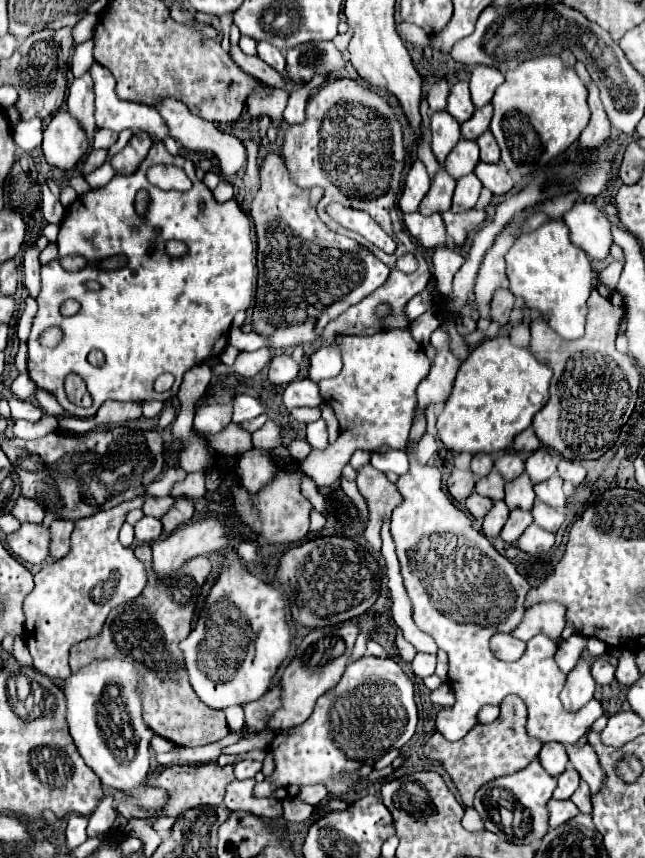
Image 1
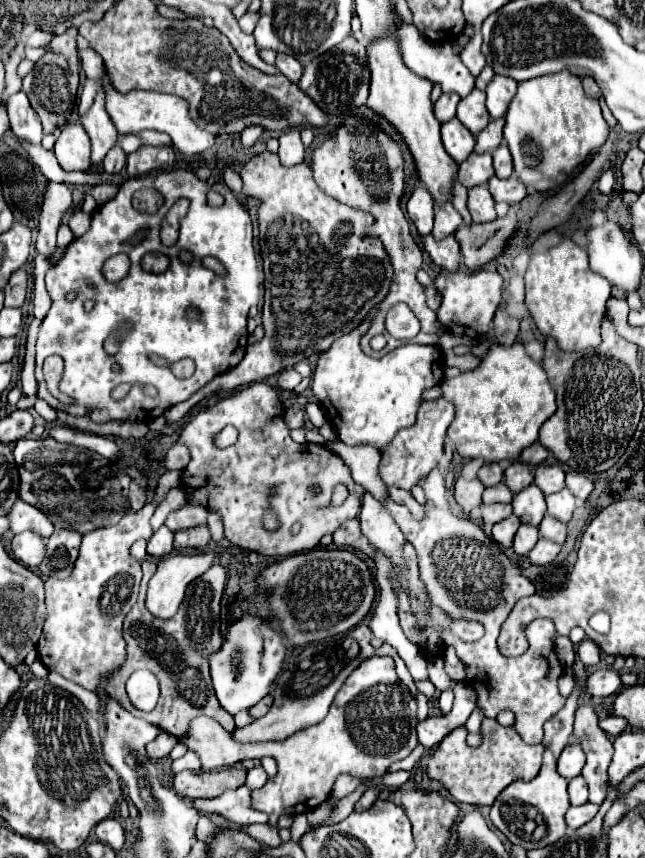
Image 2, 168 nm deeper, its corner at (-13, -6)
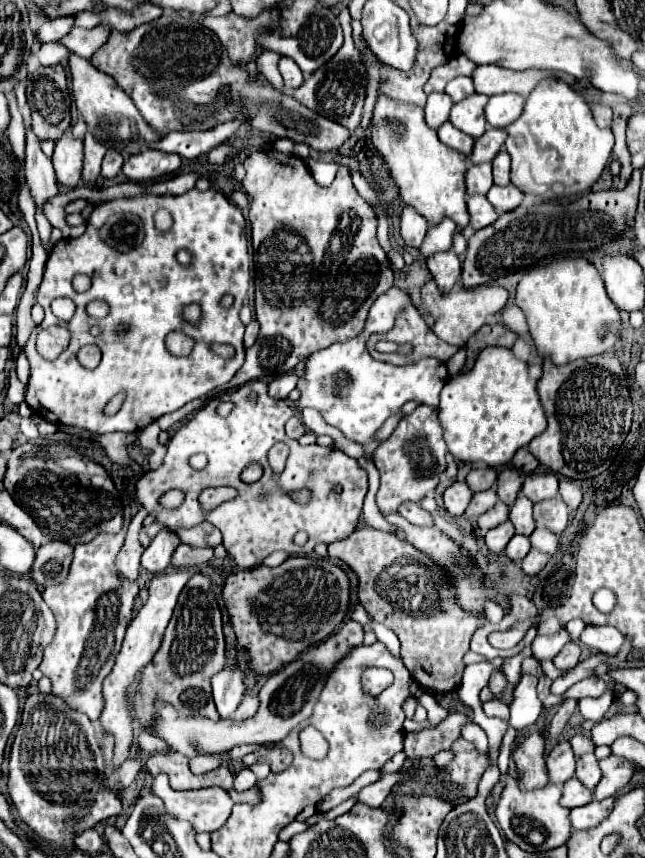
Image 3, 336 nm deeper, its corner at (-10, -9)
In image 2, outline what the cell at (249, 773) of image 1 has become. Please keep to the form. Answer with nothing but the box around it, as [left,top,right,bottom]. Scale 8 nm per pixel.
[246,768,266,790]

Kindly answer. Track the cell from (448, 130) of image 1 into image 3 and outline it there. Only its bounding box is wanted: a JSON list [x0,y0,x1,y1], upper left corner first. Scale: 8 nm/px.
[437,121,475,155]

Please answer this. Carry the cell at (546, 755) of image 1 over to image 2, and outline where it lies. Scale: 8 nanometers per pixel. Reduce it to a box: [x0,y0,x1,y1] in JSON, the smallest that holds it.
[558,744,584,780]

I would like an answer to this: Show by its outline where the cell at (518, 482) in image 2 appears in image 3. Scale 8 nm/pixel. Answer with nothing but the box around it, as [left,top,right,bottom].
[497,469,523,505]

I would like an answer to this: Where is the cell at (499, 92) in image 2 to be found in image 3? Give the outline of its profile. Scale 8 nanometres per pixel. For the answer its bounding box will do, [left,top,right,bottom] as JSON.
[485,93,525,127]

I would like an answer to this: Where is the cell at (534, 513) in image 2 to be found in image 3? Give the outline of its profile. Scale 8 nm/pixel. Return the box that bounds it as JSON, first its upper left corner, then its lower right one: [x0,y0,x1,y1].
[509,495,535,535]

